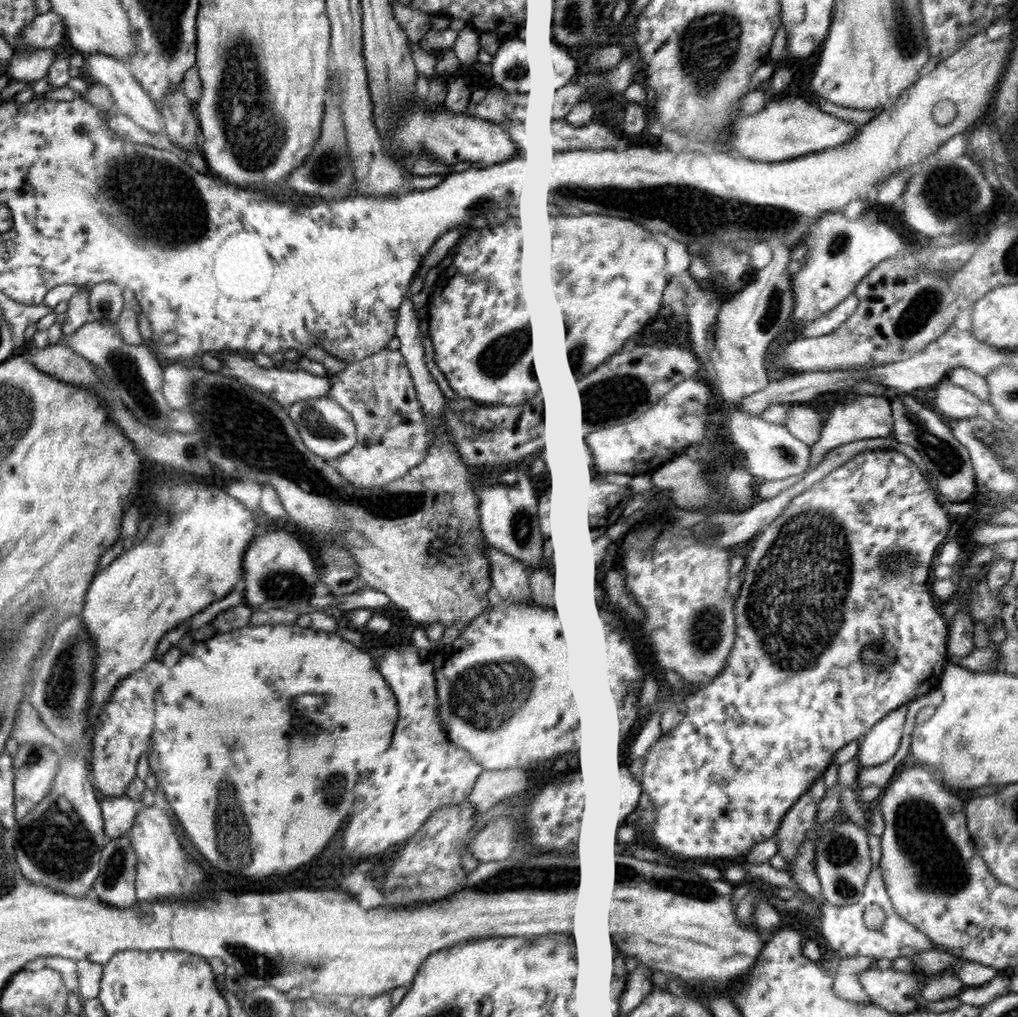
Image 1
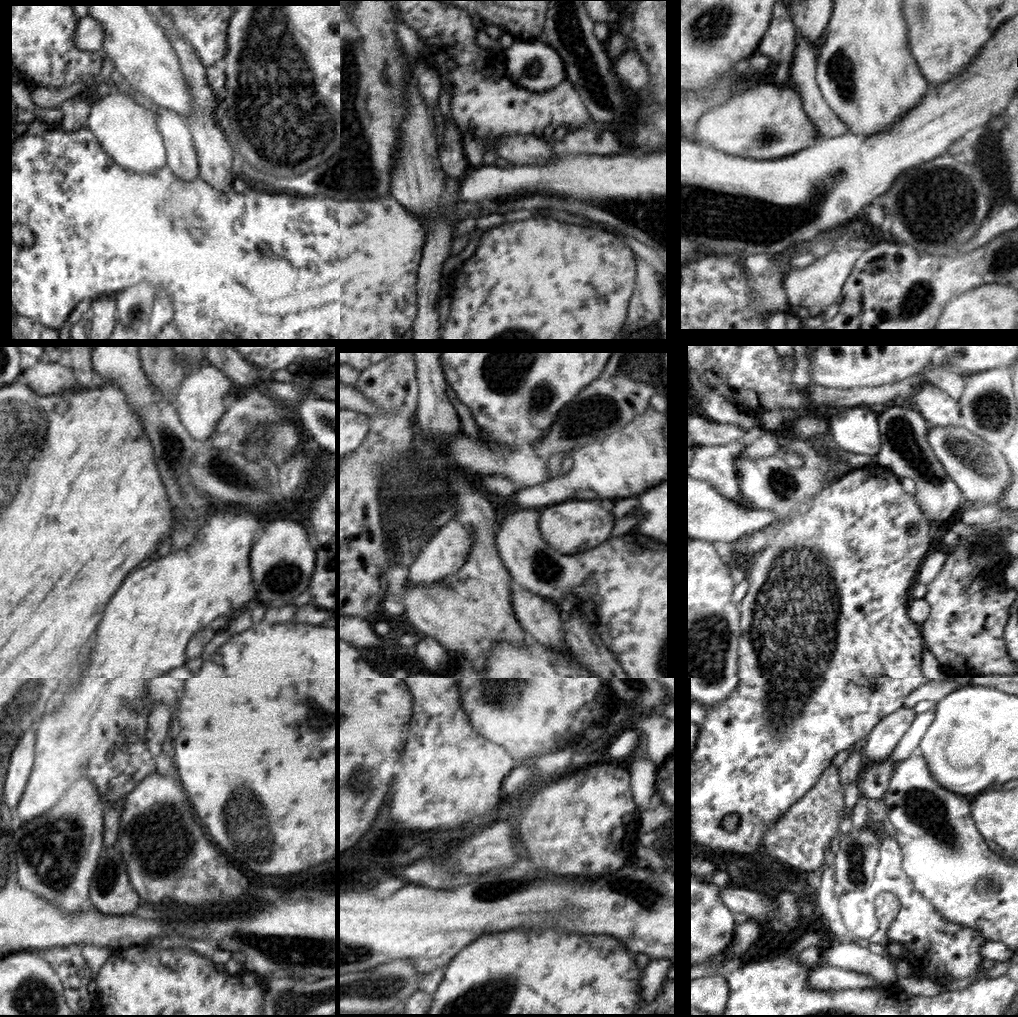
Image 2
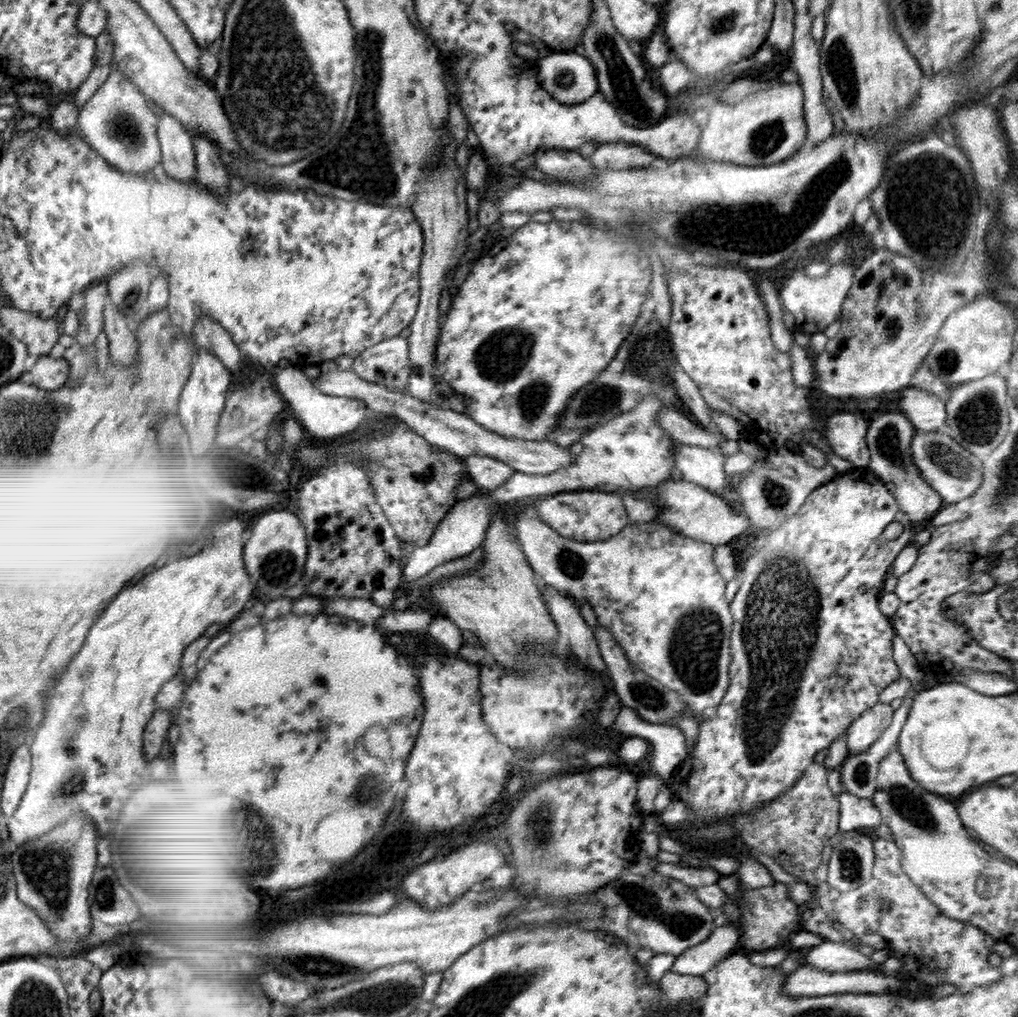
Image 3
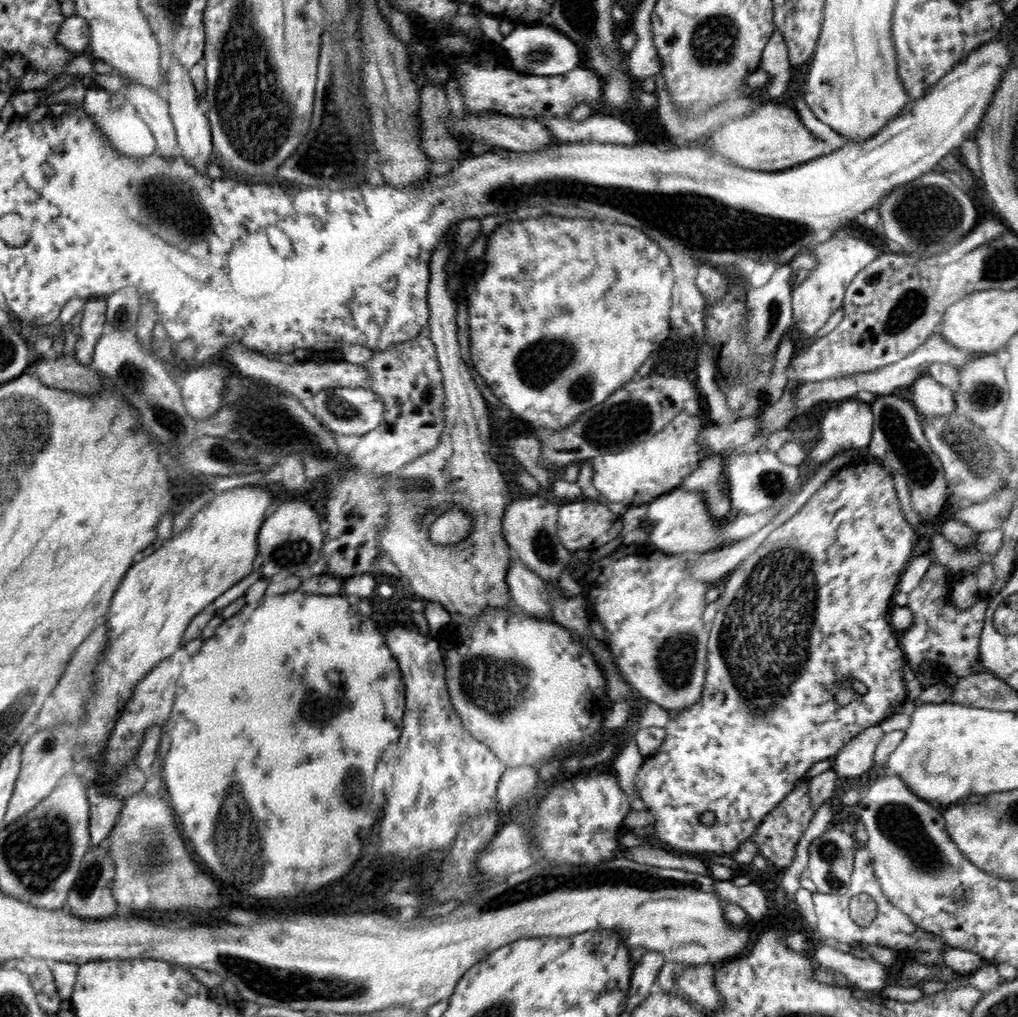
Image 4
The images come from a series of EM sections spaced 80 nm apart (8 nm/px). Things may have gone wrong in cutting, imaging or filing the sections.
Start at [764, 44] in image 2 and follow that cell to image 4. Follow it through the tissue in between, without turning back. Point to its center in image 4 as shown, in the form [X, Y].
[775, 60]

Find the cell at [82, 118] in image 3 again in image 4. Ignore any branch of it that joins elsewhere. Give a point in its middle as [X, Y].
[128, 134]

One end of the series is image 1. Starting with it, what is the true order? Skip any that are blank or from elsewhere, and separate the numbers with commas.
1, 4, 2, 3

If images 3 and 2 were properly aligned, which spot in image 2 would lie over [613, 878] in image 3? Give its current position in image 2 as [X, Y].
[618, 876]

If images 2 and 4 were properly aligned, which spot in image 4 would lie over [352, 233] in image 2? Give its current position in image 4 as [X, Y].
[353, 225]

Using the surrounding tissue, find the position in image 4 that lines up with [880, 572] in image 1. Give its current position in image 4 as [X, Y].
[845, 604]

